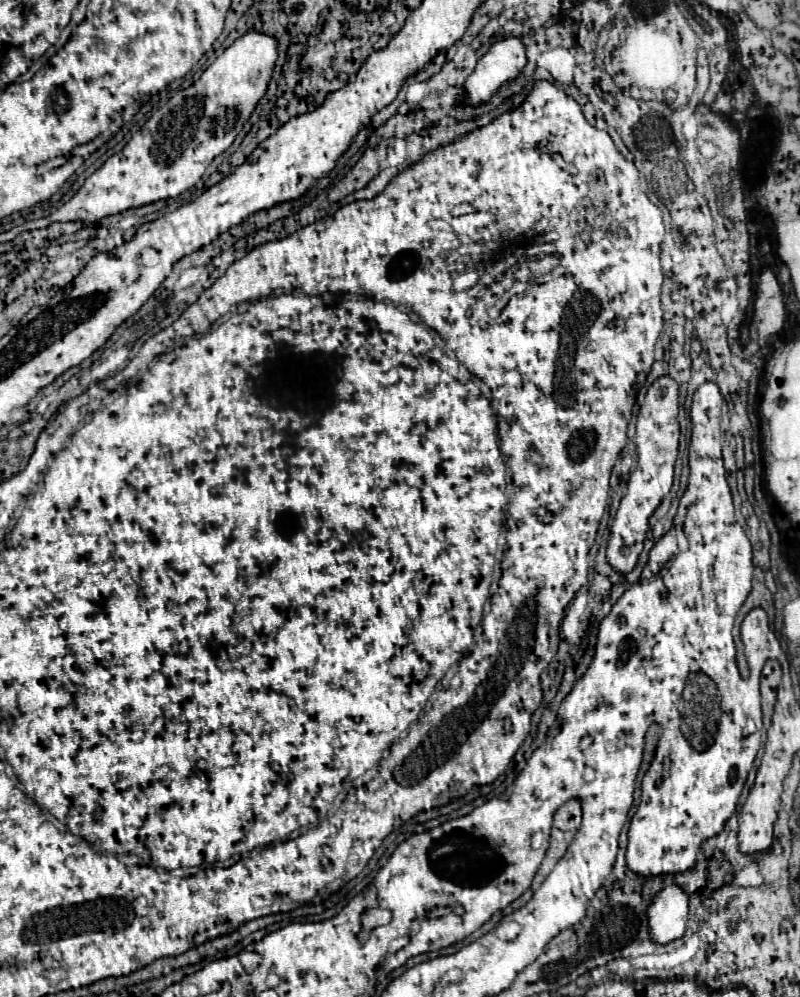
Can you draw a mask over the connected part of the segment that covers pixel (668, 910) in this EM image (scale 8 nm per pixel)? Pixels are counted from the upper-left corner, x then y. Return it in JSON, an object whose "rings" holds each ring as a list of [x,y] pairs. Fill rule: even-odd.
{"rings":[[[671,884],[663,890],[663,896],[657,896],[649,906],[649,926],[653,932],[653,940],[659,944],[667,944],[685,934],[687,924],[687,904],[689,898],[677,884]]]}

